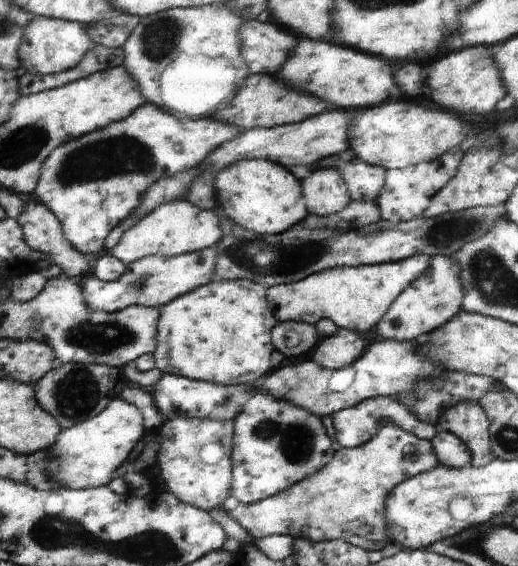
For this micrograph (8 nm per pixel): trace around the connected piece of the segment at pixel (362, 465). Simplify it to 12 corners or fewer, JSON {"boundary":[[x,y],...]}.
{"boundary":[[380,423],[314,476],[228,513],[254,540],[389,540],[387,497],[434,469]]}

